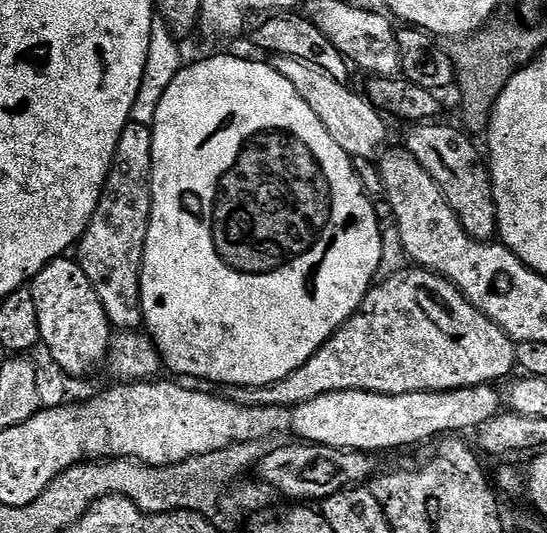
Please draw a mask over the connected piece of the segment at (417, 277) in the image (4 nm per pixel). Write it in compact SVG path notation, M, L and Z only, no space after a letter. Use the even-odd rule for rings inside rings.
M406 270L395 277L391 277L389 280L381 280L376 286L370 288L369 293L365 295L365 301L361 303L361 307L337 329L336 334L307 363L299 366L299 370L295 370L291 374L287 374L287 378L283 378L279 382L271 382L267 386L233 388L231 398L239 406L251 406L252 408L255 406L294 408L303 402L311 402L313 398L323 398L325 394L331 394L332 392L374 392L383 396L419 394L420 392L450 392L451 390L470 388L471 386L479 386L480 384L496 385L498 383L497 380L503 379L504 376L510 375L509 377L512 377L514 375L512 372L515 372L516 368L517 344L499 325L491 322L491 318L484 316L451 281L444 280L442 276L437 276L433 272Z

